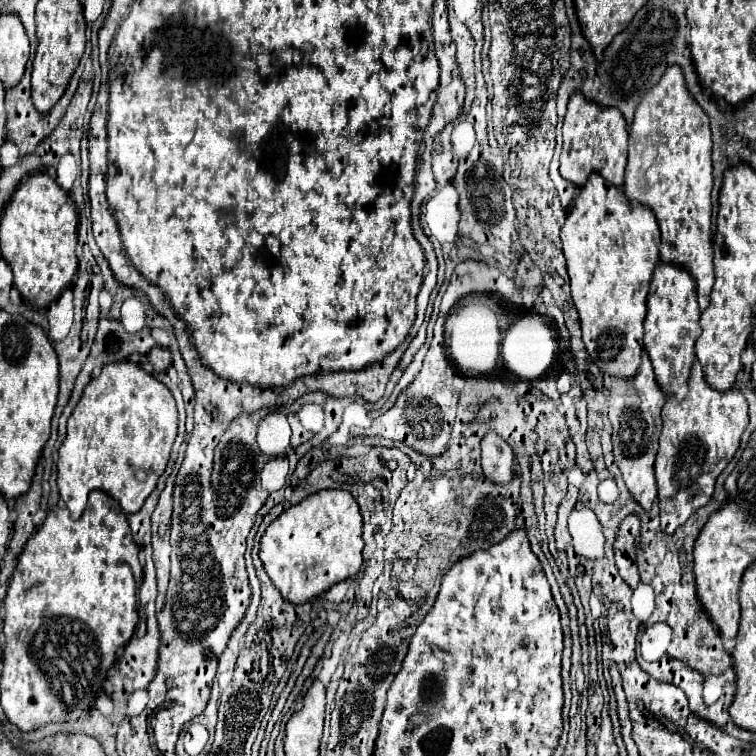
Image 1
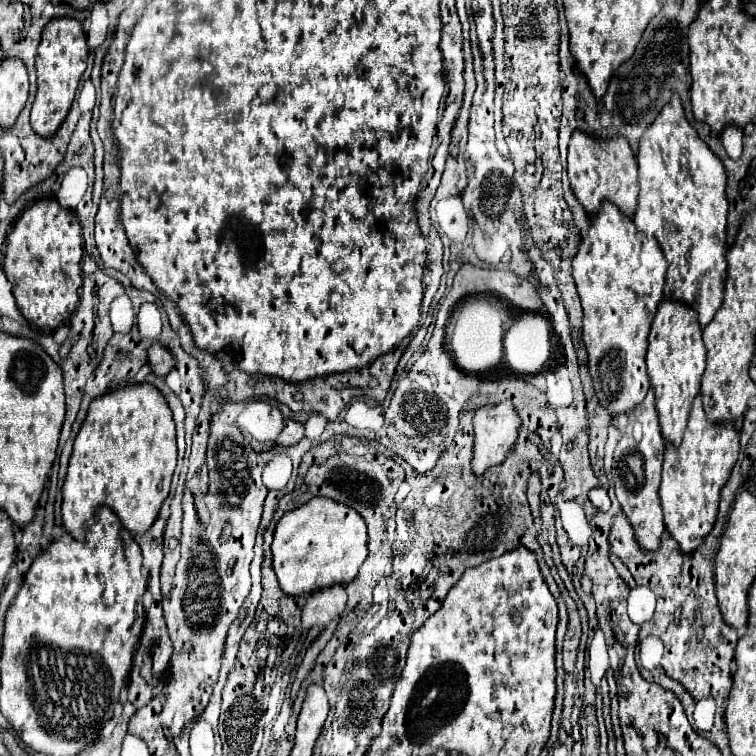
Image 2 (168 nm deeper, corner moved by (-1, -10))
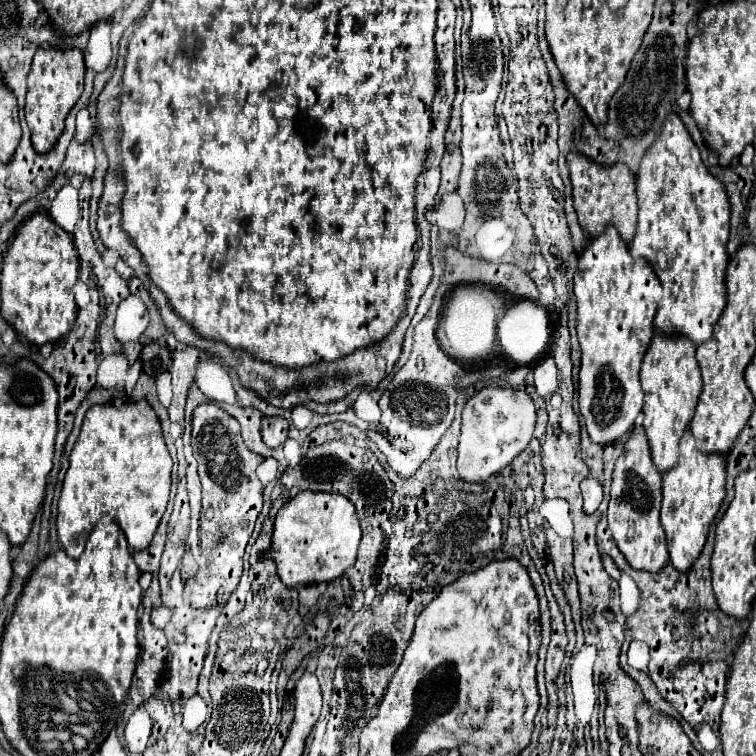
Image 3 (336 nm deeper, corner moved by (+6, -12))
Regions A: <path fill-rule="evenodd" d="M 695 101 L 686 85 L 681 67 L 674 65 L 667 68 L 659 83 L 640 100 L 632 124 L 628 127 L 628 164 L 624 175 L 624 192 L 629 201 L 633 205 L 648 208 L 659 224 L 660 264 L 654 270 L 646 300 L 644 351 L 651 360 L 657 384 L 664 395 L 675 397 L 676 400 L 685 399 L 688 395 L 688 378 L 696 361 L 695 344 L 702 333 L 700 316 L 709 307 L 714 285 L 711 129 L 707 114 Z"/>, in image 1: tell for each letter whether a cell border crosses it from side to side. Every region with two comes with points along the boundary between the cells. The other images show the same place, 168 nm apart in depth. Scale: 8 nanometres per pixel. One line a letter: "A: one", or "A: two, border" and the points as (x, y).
A: two, border (660, 261), (679, 265), (692, 277), (695, 282), (697, 303), (702, 310)

